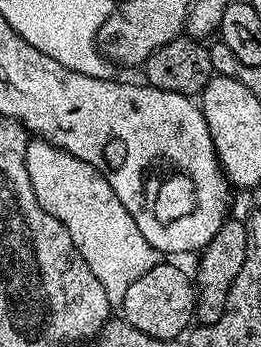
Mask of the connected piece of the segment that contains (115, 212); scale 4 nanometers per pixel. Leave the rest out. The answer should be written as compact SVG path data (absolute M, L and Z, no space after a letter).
M40 139L30 140L25 162L27 179L31 179L39 207L67 227L71 243L75 243L87 267L91 267L91 275L95 275L103 291L107 291L110 306L121 306L127 287L131 287L139 275L147 275L151 267L162 264L163 254L143 239L143 231L135 227L135 219L131 219L127 207L119 203L119 195L111 191L111 183L107 183L95 167Z

